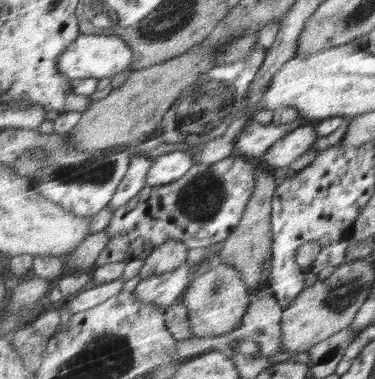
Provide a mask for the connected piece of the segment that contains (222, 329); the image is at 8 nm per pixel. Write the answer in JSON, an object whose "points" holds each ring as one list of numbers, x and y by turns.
{"points":[[218,264,196,277,182,299,189,307,190,321,197,337,227,336,242,324,251,304,250,288,241,271,228,264]]}

